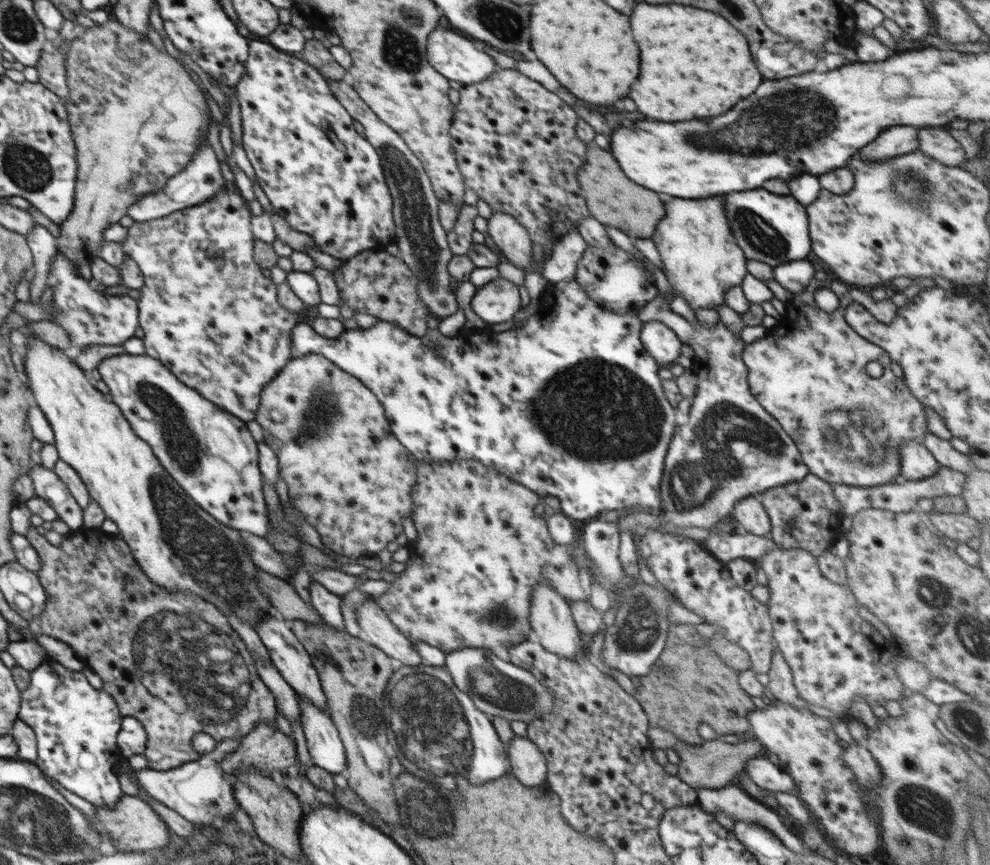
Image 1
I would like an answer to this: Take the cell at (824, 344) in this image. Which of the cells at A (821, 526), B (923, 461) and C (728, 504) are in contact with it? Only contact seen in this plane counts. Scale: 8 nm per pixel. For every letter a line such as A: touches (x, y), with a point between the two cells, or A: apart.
A: touches (820, 477)
B: touches (899, 455)
C: touches (769, 413)

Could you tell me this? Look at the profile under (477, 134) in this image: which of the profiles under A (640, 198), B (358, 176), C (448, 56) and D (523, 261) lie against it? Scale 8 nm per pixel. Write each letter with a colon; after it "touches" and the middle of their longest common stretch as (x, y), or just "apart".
A: touches (578, 182)
B: apart
C: touches (481, 79)
D: touches (520, 224)

